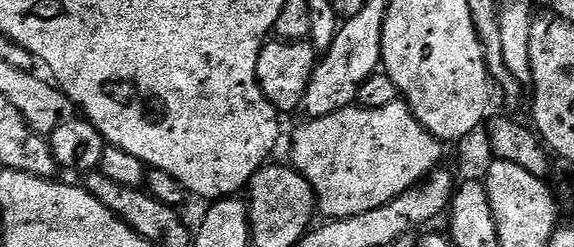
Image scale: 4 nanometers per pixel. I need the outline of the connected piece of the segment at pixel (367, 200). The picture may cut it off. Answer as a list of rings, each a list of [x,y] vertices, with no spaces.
[[[401,99],[391,102],[389,106],[379,107],[378,109],[365,109],[360,107],[341,109],[326,117],[306,120],[301,124],[303,125],[299,126],[293,133],[293,161],[291,160],[291,165],[292,168],[303,174],[309,181],[309,185],[313,189],[316,208],[320,210],[320,212],[322,209],[322,211],[326,213],[324,216],[329,219],[354,217],[355,215],[363,215],[363,211],[375,211],[379,207],[391,203],[391,199],[403,195],[409,189],[416,189],[434,169],[442,164],[442,142],[433,137],[432,134],[417,121],[415,115],[412,114],[412,111],[408,108],[405,101]]]

